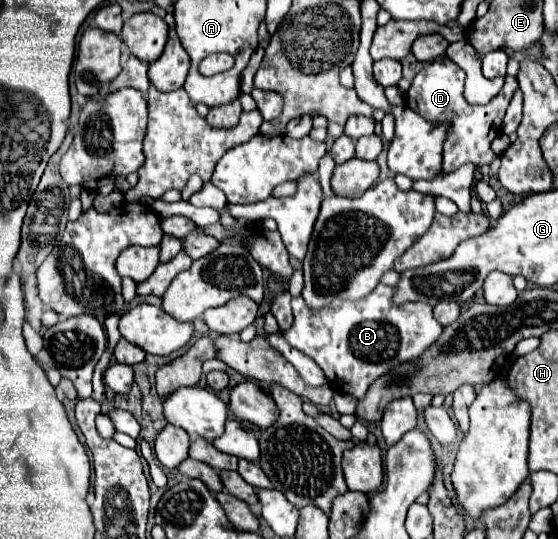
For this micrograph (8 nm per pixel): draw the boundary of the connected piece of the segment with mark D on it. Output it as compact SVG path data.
M440 56L416 74L416 78L412 80L410 90L406 92L406 104L430 122L444 122L444 120L452 122L452 128L448 130L448 138L444 142L444 172L452 172L466 162L474 162L478 166L484 166L484 164L492 162L492 158L496 156L490 150L490 142L496 136L496 132L492 134L494 118L500 116L504 106L510 104L516 90L518 90L518 80L514 76L506 76L504 88L496 98L492 98L484 106L472 106L464 100L462 70L454 62L450 62L448 58Z

